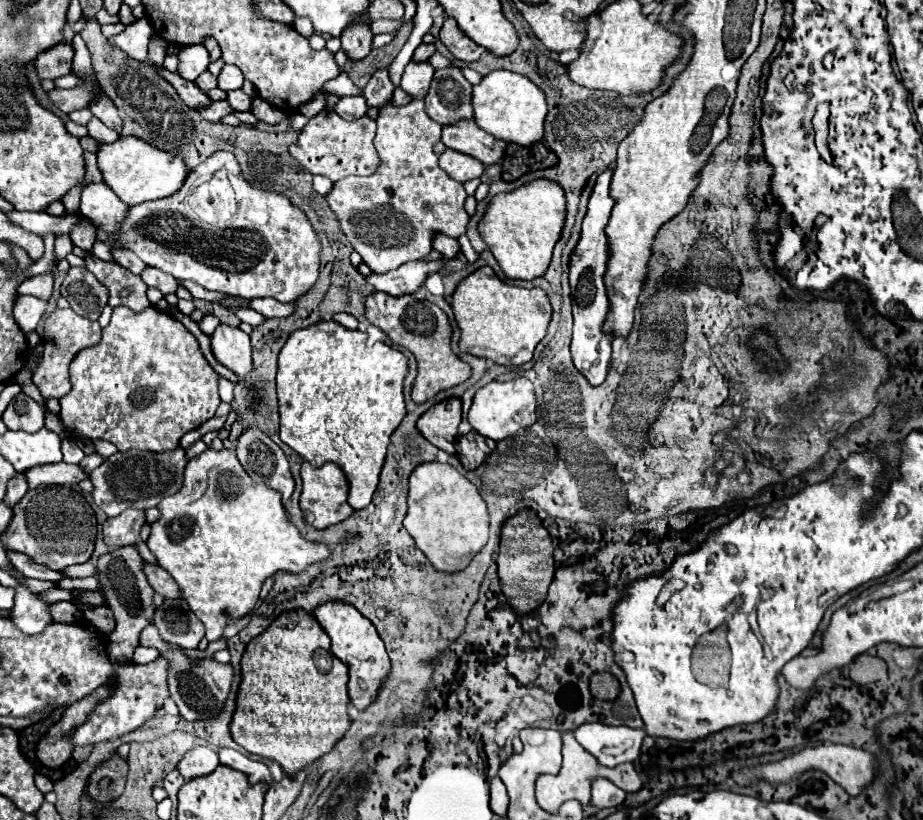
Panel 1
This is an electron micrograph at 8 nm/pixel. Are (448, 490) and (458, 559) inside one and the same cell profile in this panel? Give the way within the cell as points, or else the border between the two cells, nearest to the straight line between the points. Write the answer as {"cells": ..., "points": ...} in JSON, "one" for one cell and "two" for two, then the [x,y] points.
{"cells":"one","points":[[445,525]]}

